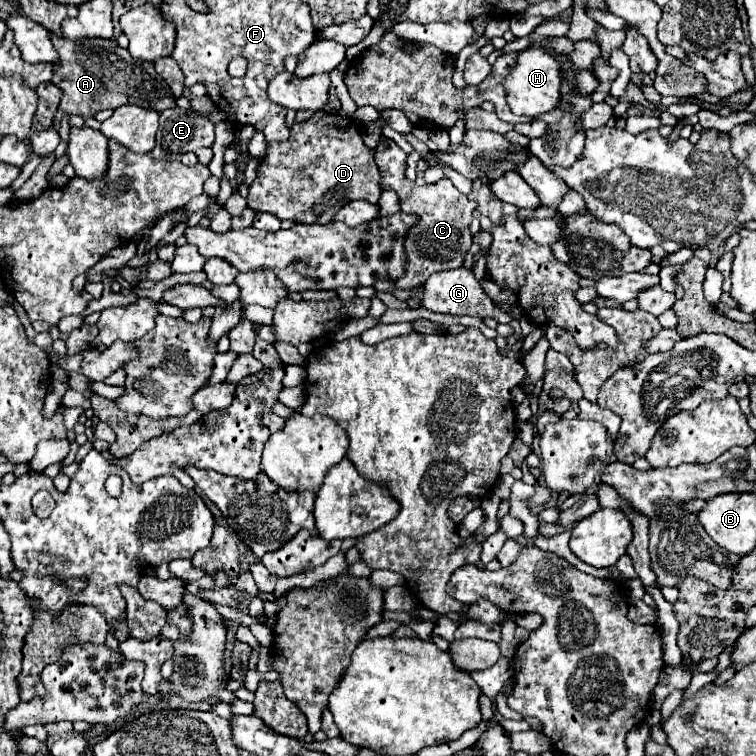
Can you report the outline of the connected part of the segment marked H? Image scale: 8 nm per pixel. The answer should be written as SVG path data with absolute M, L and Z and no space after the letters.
M530 47L518 53L516 65L502 85L506 89L506 101L514 115L534 117L552 111L556 109L556 99L560 97L560 63L548 51L540 47Z

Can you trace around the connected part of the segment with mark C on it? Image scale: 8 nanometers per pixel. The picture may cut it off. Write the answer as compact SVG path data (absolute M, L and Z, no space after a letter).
M380 137L378 151L376 151L376 167L382 175L380 189L392 189L398 195L400 211L418 215L420 221L412 225L404 237L404 251L406 251L406 273L394 285L398 289L412 289L424 285L424 281L436 271L450 271L462 267L466 253L472 245L470 241L470 215L476 205L462 195L450 179L438 181L434 185L416 185L408 181L406 171L407 154L388 137Z

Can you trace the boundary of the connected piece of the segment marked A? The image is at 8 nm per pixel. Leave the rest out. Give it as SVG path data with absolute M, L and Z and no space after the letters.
M50 33L50 41L58 51L58 63L54 63L52 83L62 89L62 101L58 105L54 129L60 127L62 115L80 115L88 119L102 109L118 109L128 103L156 111L164 111L176 105L172 91L154 71L154 65L150 61L134 59L128 49L122 49L114 39L92 37L70 41L66 37Z

